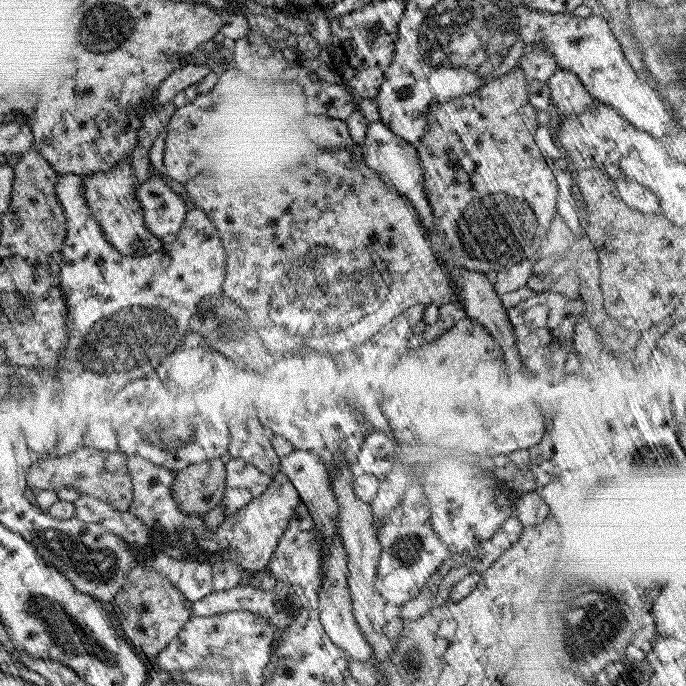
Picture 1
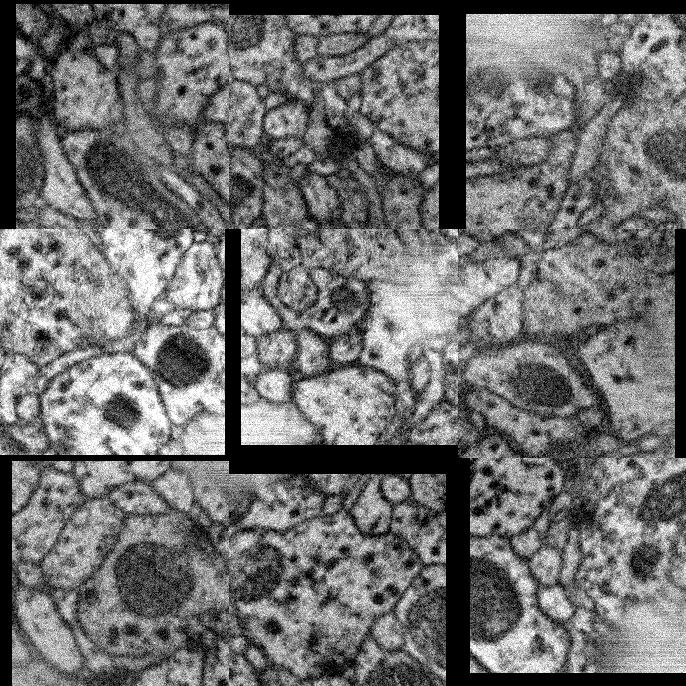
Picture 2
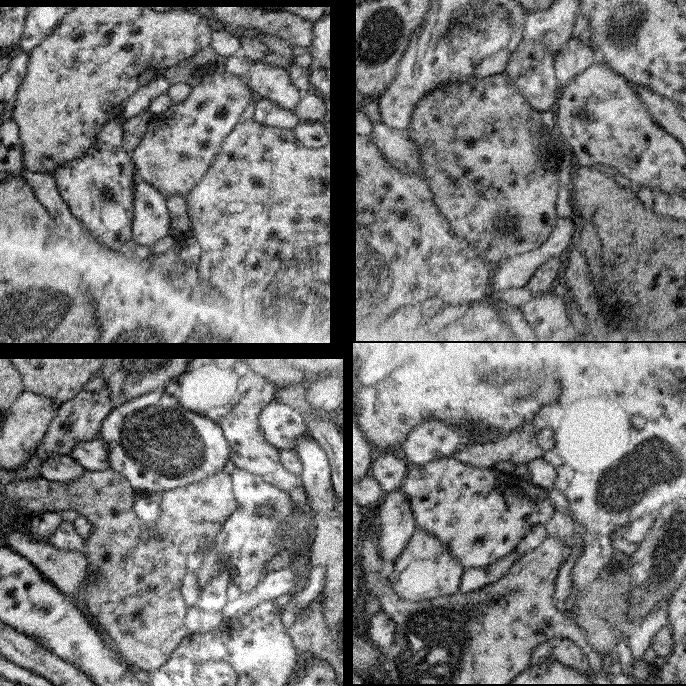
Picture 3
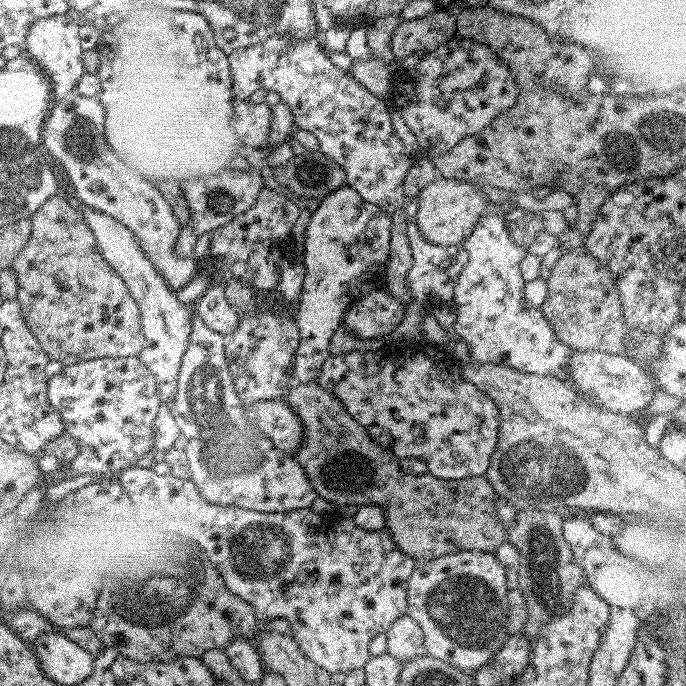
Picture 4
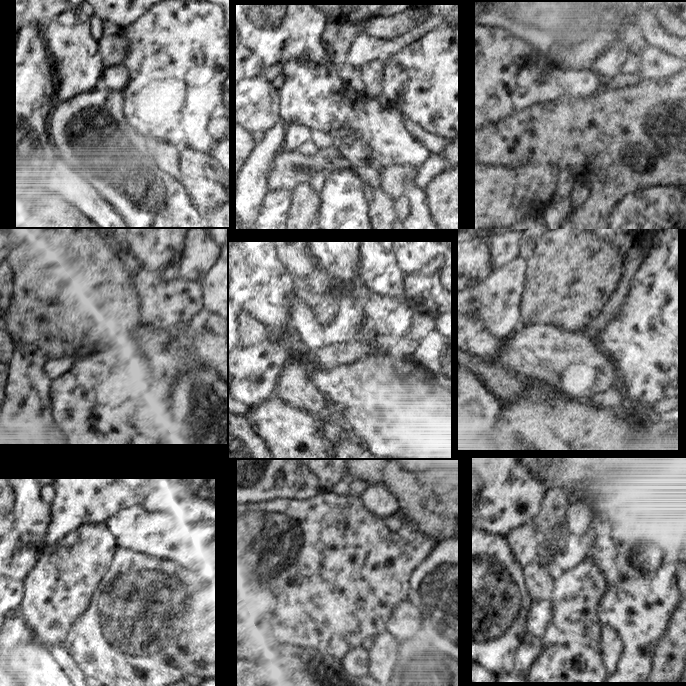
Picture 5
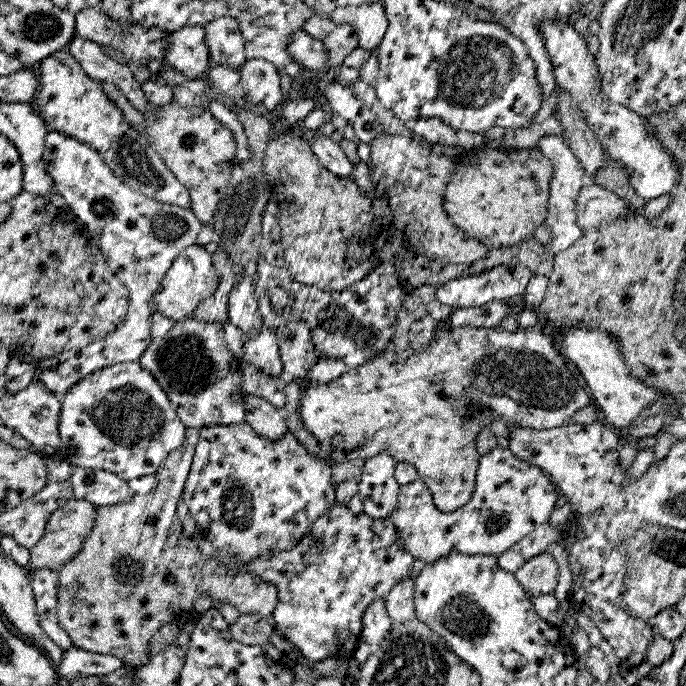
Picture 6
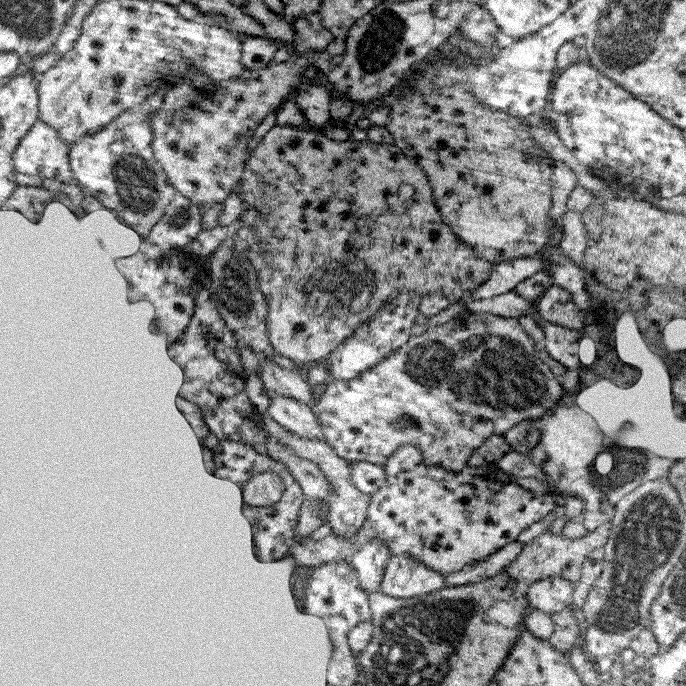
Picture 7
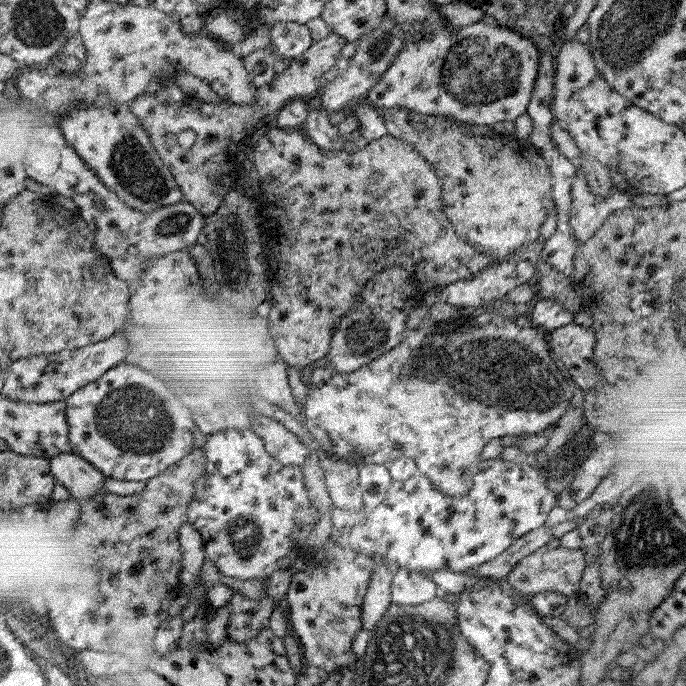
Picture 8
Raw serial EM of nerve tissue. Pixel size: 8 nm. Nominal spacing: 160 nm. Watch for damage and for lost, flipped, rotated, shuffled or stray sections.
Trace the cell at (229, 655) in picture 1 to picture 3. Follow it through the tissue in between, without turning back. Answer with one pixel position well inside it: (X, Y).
(257, 647)

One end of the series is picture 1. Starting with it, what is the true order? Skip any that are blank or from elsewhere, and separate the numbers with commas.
1, 3, 7, 8, 6, 2, 5, 4

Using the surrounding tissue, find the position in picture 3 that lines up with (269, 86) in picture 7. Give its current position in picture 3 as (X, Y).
(243, 90)

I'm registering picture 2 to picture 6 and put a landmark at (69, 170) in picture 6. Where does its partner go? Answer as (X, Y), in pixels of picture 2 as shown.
(84, 174)

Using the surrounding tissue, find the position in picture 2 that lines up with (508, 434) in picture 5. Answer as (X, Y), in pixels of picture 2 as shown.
(511, 453)

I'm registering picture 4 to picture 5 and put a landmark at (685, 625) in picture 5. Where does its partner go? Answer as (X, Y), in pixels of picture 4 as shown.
(677, 640)

